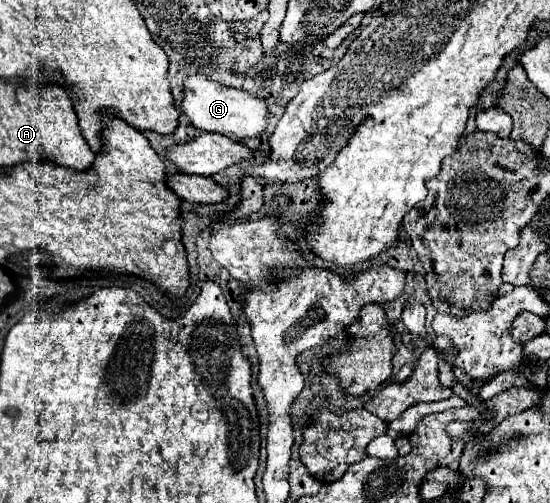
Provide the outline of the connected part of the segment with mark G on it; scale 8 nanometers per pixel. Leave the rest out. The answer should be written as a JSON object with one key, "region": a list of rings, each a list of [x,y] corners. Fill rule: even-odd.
{"region":[[[192,74],[184,78],[184,94],[182,94],[180,110],[184,116],[190,118],[190,122],[198,130],[232,136],[236,140],[262,134],[268,120],[268,108],[262,98],[252,96],[238,88],[226,88],[204,74]]]}

